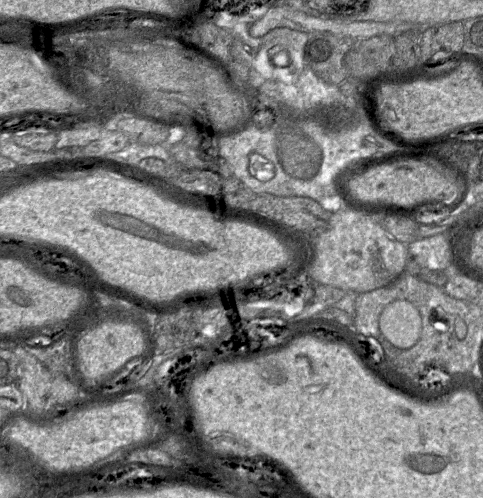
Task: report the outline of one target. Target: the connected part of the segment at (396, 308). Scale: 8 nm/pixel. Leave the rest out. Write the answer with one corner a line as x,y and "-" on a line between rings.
396,300
381,312
379,328
384,338
393,346
409,349
420,338
422,320
418,309
411,302

